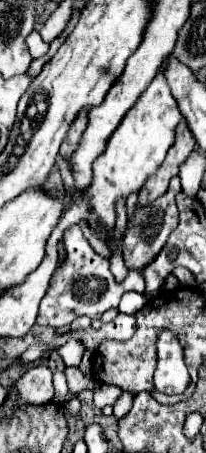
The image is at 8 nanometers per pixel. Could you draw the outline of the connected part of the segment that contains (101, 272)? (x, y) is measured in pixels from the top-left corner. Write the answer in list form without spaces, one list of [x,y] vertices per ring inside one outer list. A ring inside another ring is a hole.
[[[72,225],[64,231],[62,237],[62,245],[64,245],[64,261],[60,263],[60,267],[54,271],[52,281],[50,281],[50,289],[44,295],[42,303],[40,303],[40,311],[38,311],[38,325],[48,325],[48,327],[64,327],[70,325],[76,317],[90,317],[90,319],[100,319],[104,311],[118,307],[120,297],[126,293],[126,283],[116,283],[114,275],[110,273],[108,267],[108,259],[100,257],[90,243],[86,241],[86,237],[82,235],[78,225]]]

